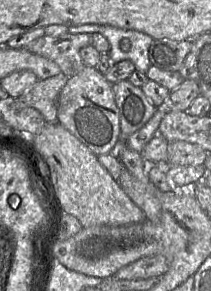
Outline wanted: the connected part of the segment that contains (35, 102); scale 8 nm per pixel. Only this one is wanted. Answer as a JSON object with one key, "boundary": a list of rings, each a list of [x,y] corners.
{"boundary":[[[60,73],[45,80],[38,80],[19,99],[38,110],[47,123],[58,123],[58,98],[68,78]]]}

